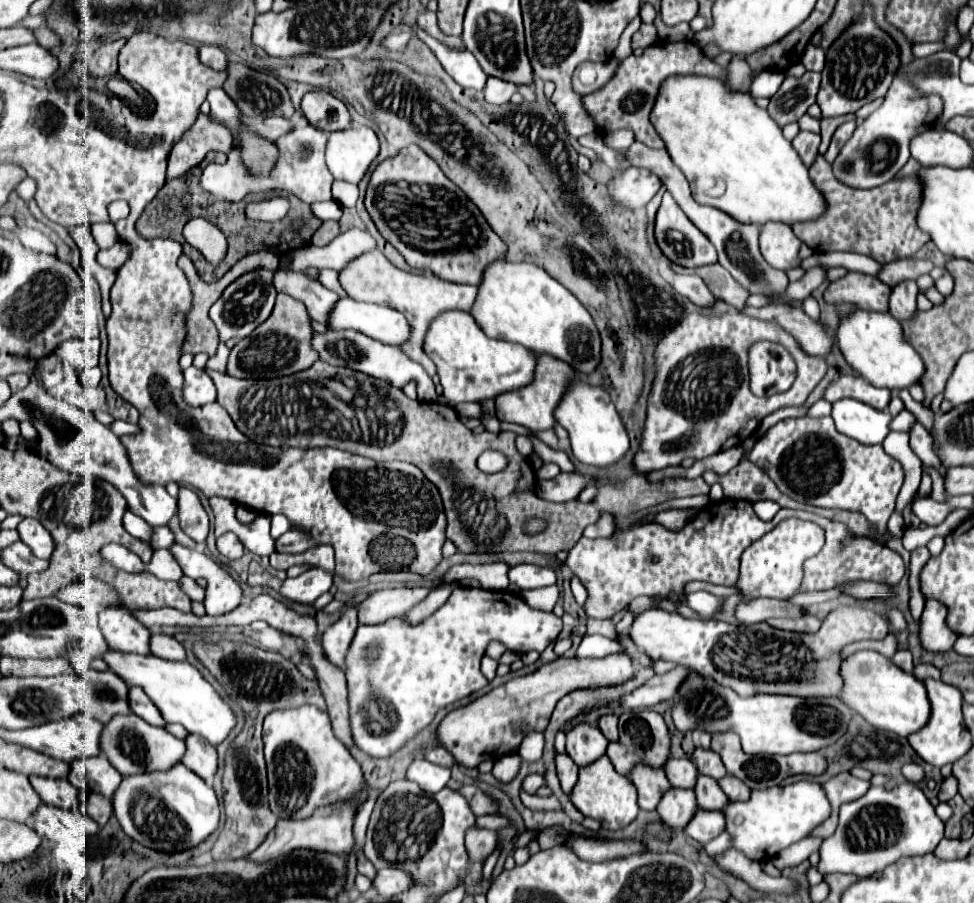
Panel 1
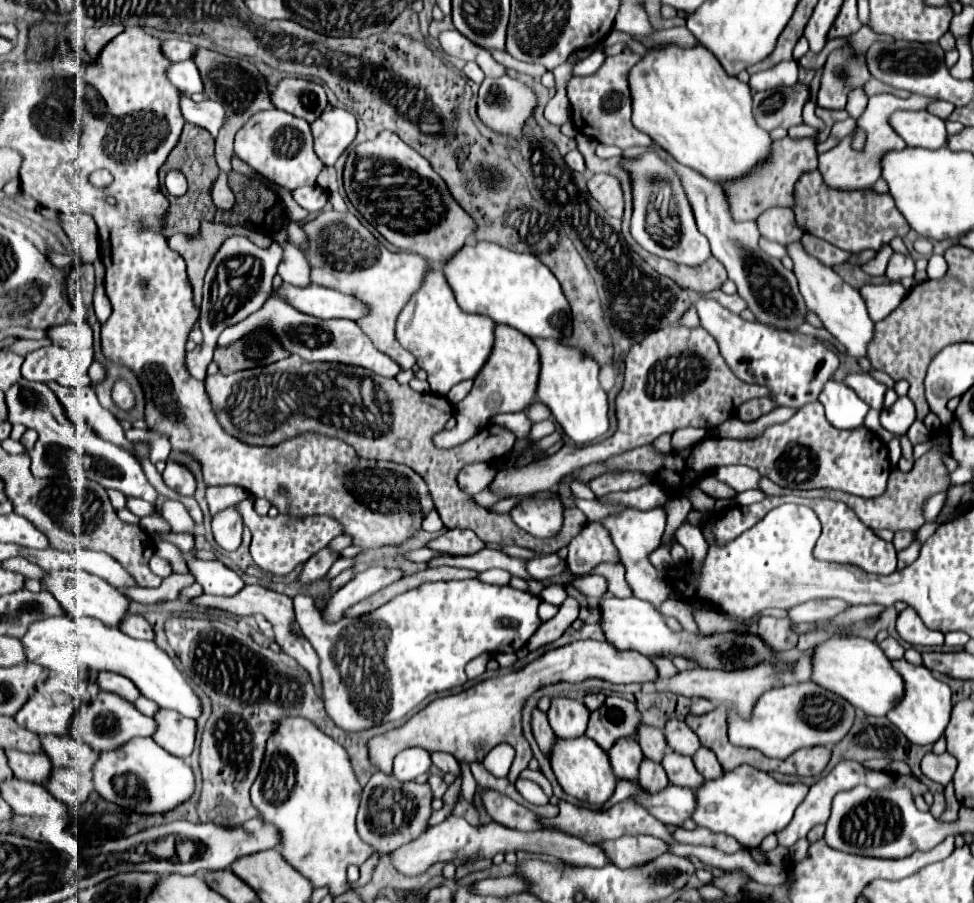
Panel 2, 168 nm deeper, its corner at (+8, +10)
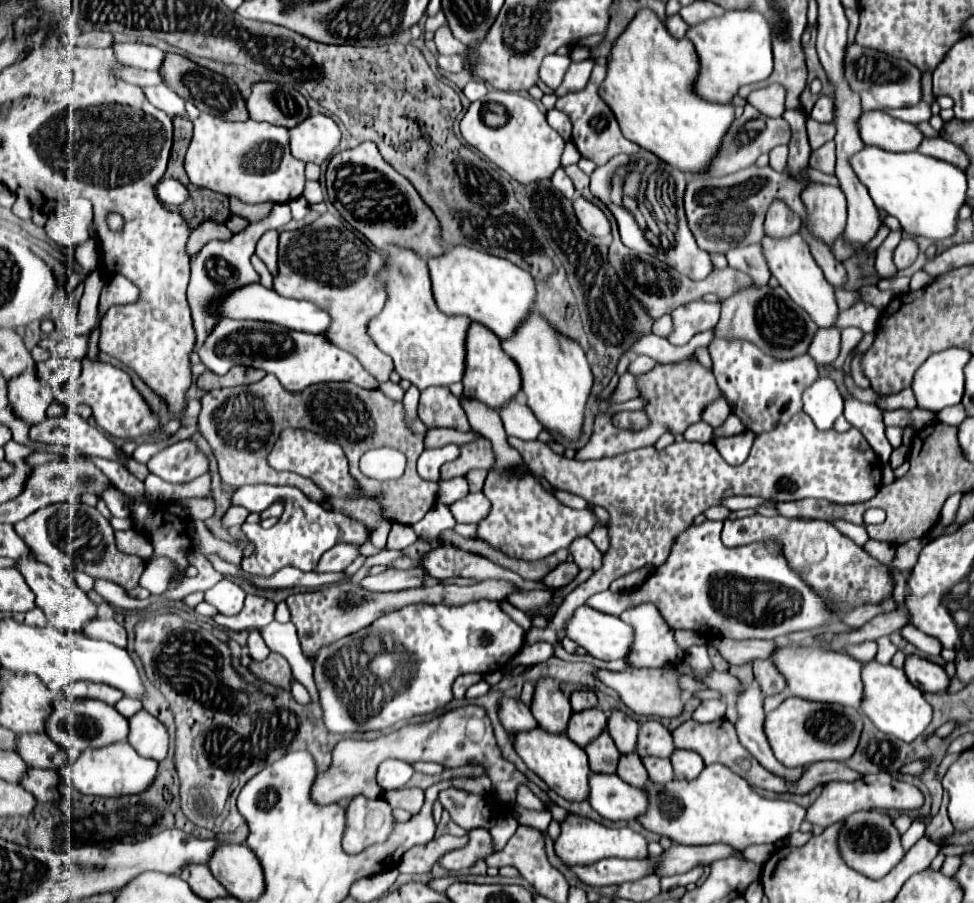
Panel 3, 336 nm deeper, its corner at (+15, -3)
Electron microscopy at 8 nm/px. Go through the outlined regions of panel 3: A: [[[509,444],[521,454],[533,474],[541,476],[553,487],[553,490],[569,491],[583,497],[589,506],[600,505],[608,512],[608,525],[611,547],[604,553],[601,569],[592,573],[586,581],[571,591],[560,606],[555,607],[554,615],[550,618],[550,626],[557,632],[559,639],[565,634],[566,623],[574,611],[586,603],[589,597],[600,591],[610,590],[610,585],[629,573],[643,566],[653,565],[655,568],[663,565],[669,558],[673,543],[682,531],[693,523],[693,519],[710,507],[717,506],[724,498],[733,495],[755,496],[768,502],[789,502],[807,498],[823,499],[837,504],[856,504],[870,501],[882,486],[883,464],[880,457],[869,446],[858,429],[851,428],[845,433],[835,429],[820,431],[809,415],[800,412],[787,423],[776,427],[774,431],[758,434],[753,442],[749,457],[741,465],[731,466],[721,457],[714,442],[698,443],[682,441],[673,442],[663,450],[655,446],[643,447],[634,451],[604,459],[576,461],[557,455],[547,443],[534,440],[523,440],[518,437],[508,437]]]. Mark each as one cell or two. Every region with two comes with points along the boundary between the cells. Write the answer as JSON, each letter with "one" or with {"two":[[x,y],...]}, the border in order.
{"A":"one"}

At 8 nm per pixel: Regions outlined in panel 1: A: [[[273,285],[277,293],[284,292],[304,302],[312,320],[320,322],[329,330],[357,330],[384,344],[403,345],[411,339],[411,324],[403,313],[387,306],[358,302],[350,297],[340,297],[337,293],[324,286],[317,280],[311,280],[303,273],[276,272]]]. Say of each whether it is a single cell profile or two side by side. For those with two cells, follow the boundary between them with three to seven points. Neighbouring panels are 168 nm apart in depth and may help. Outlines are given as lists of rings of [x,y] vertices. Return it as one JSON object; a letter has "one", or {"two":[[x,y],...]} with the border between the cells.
{"A":{"two":[[341,297],[331,311],[329,317],[330,329]]}}

